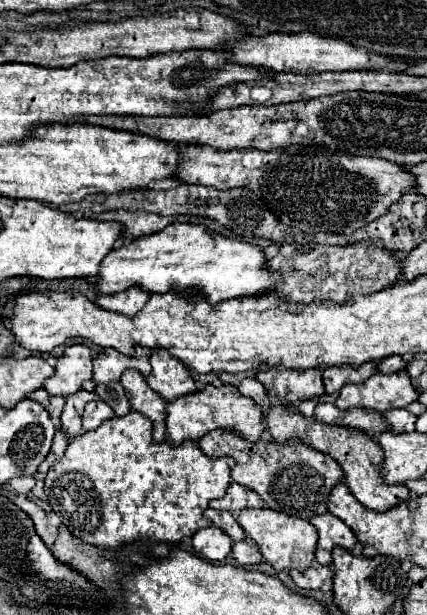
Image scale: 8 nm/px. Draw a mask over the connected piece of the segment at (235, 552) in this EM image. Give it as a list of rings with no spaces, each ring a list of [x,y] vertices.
[[[246,538],[242,542],[234,542],[232,546],[232,556],[242,564],[242,566],[250,566],[250,564],[260,564],[262,562],[262,554],[258,550],[258,546]]]

